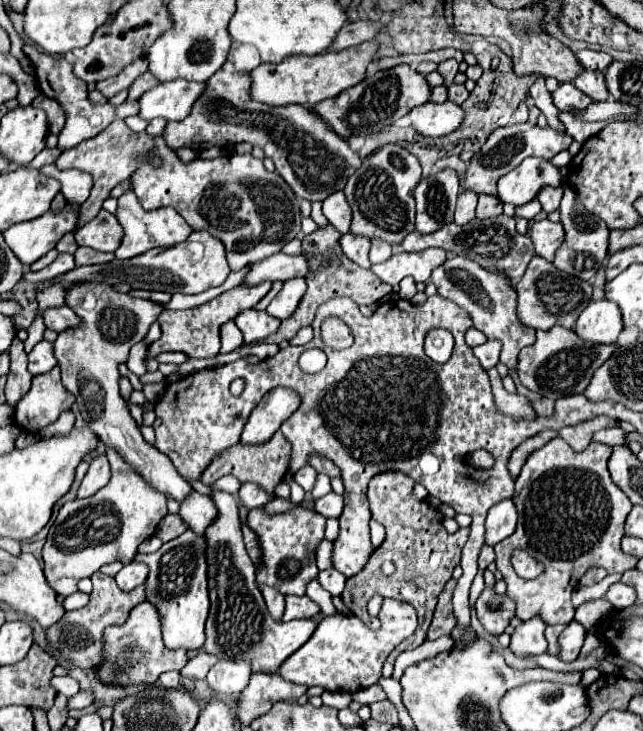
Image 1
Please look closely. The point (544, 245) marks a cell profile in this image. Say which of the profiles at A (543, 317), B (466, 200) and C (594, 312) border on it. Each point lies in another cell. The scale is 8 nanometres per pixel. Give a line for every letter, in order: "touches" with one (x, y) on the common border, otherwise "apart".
A: touches (544, 257)
B: apart
C: apart

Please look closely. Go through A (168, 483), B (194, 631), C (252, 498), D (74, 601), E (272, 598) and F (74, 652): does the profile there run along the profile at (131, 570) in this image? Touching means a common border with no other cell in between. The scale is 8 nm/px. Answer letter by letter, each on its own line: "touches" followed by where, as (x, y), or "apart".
A: apart
B: touches (145, 567)
C: apart
D: apart
E: apart
F: touches (125, 590)

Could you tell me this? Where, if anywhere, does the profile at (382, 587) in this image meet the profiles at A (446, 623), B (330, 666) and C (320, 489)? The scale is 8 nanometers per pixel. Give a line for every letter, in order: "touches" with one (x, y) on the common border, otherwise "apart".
A: touches (438, 597)
B: touches (402, 641)
C: apart

